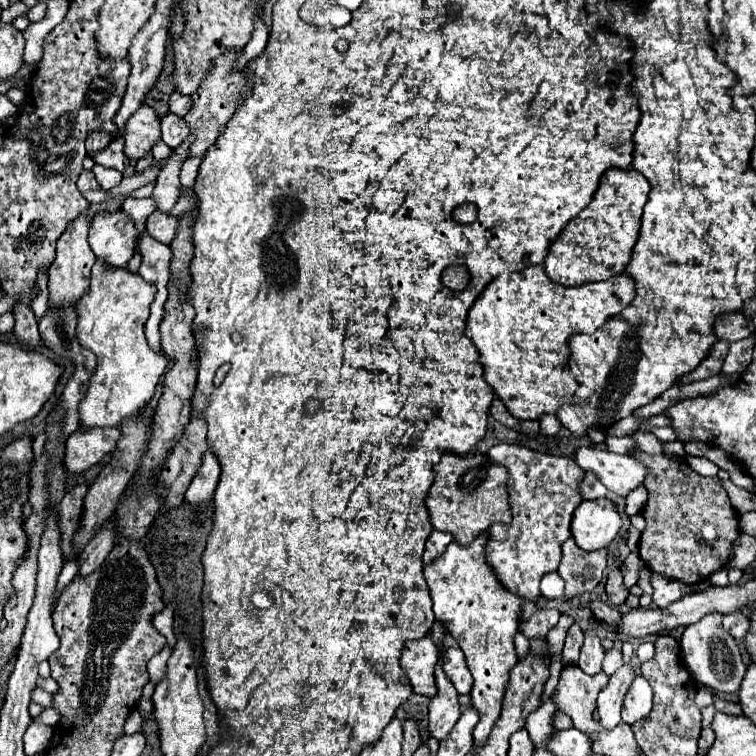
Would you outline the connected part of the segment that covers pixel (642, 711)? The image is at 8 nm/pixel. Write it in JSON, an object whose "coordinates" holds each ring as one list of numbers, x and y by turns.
{"coordinates":[[636,675,630,683,628,693,624,695,622,703,622,721,632,725,634,721,646,717,652,709,652,689,642,675]]}

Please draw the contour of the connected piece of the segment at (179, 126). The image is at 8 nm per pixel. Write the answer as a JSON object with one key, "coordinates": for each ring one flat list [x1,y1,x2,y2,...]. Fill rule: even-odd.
{"coordinates":[[170,113,162,117,162,139,168,147,176,149,186,139,186,135,188,135,186,121,182,117,178,119,176,115,170,115]]}

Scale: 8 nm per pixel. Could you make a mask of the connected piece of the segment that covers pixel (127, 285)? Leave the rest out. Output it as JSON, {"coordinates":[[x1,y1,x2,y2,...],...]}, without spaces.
{"coordinates":[[94,263,88,293,76,303,76,339,96,355,96,369,84,399,78,403,80,429,120,427,124,419,138,417,152,399,160,375,168,365,168,357,154,353,144,337,144,323,150,315,154,295,156,287,140,275]]}

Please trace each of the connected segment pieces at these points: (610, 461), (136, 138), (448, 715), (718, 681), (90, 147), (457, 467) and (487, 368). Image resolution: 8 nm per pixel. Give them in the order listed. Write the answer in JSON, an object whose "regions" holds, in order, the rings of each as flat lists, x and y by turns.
{"regions":[[[578,447,574,461,586,471,594,473,610,491,628,495,646,477,646,467,630,455,612,453,598,447]],[[142,105,124,127,124,153,130,159,144,157,146,151,160,139,160,119,150,105]],[[440,665,436,669,436,685,438,693,428,705,428,731,438,741,444,741,460,719,462,711,458,703,458,691,454,689,452,681,442,673]],[[720,613,706,615,704,619,688,625,680,637,680,647,682,647,684,663,696,681,710,685,710,687,724,691,724,693,738,691,738,685,746,673,746,665,742,663,736,639,728,631,724,631]],[[90,133,90,137,86,139,86,151,88,151,88,157,92,157,94,153,102,151,104,147,108,147,112,139,106,137,106,133]],[[476,451,466,457,444,453,440,463,434,467,438,477,434,479,428,495,426,507,434,529,448,531,460,545,470,545,480,533,490,529,494,523,510,523,510,507,506,493,506,469,502,465,490,463,490,459]],[[542,265,528,267,526,271,522,271,522,275,498,275,486,285,482,295,478,295,466,319,466,333,476,345,482,359,484,381,494,389,496,397,504,401,506,409,516,419,538,419,544,413,556,413,558,409,570,405,580,383,570,373,568,337,576,333,594,333,598,327,604,325,602,313,620,313,634,299,634,293,634,281,626,277,626,273,614,275,606,281,584,283,578,287,562,287,550,281]]]}

